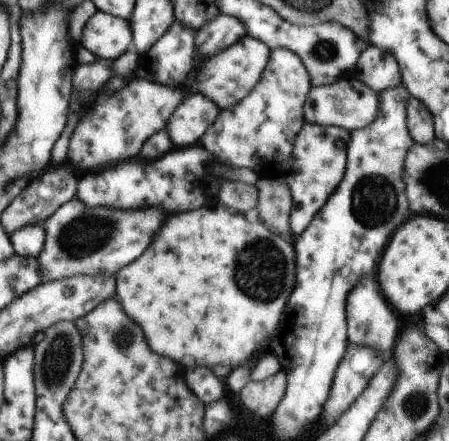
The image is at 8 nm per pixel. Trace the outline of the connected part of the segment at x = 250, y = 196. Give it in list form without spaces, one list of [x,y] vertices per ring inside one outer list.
[[[242,181],[224,182],[219,191],[220,204],[243,215],[250,210],[254,210],[258,201],[259,190],[257,186]]]

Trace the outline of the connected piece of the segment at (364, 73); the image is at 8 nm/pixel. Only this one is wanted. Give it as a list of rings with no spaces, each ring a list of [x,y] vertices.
[[[376,45],[366,46],[350,76],[362,81],[377,94],[401,83],[398,61]]]

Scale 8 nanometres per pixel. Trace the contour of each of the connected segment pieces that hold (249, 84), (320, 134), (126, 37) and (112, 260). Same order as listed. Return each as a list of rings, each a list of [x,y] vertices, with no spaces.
[[[246,35],[234,46],[210,56],[208,60],[200,62],[200,70],[196,76],[196,88],[200,94],[204,94],[208,100],[212,100],[220,110],[232,108],[236,102],[244,100],[244,96],[250,94],[250,90],[258,84],[260,74],[264,72],[264,66],[271,55],[271,49],[261,40]]]
[[[306,124],[294,144],[292,152],[292,168],[288,176],[283,175],[291,190],[293,203],[289,214],[289,225],[292,239],[300,236],[304,229],[312,222],[313,216],[325,205],[328,197],[336,190],[340,184],[346,170],[347,144],[350,140],[350,133],[343,128],[336,126],[310,126]]]
[[[96,11],[83,27],[80,44],[98,59],[115,61],[133,44],[130,22]]]
[[[72,198],[68,204],[60,206],[52,216],[49,216],[44,222],[43,227],[46,230],[46,244],[44,250],[37,256],[39,271],[46,282],[57,281],[63,278],[76,275],[88,274],[92,278],[115,276],[115,274],[136,260],[146,246],[150,244],[154,232],[160,228],[164,222],[164,214],[158,208],[148,208],[148,210],[112,210],[112,208],[86,208],[78,198]]]

